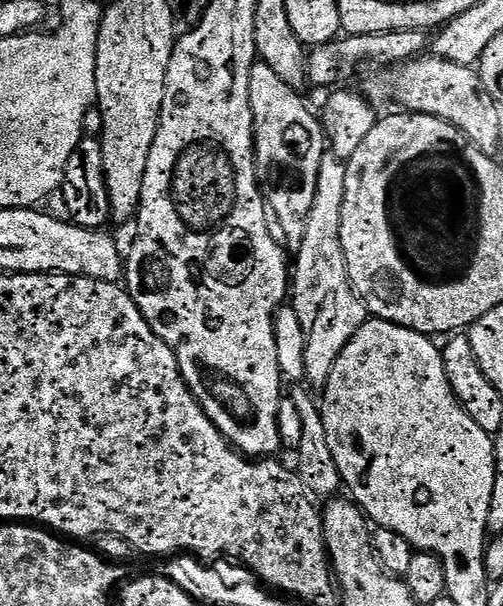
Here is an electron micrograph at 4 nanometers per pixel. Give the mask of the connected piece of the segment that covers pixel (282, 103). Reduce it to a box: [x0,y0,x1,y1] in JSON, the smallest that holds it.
[249,61,327,248]

